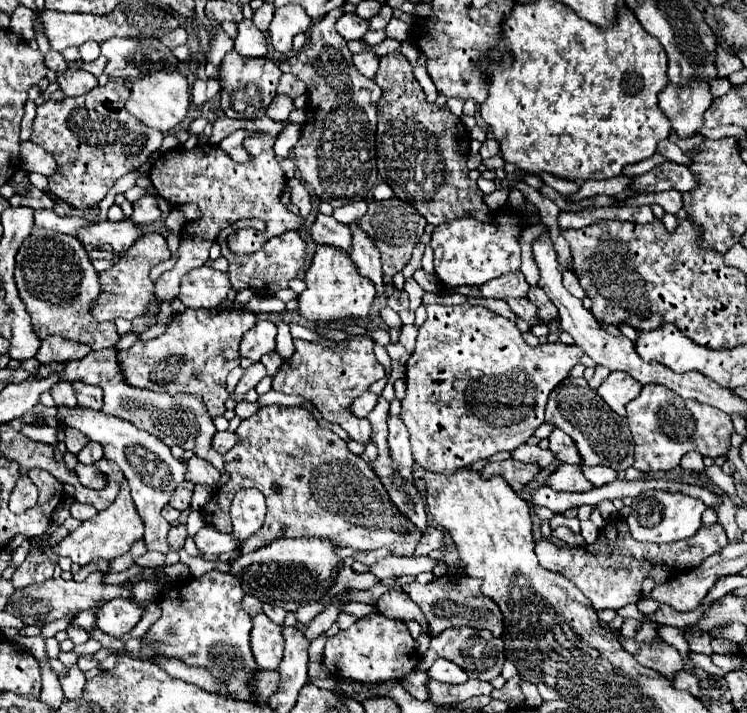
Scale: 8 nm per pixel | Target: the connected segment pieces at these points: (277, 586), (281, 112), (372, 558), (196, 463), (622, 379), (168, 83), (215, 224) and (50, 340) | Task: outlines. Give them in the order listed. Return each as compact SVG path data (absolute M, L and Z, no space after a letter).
M279 539L255 553L241 555L231 565L231 573L239 579L247 595L259 597L263 603L279 605L285 611L297 611L299 607L321 601L329 595L333 575L343 567L343 559L335 553L335 549L339 549L339 545L333 545L331 539Z
M275 97L273 103L267 107L265 115L273 121L287 121L289 113L293 111L293 99L287 97Z
M385 548L373 551L357 551L357 553L355 553L355 557L357 557L361 563L365 563L365 565L373 565L373 563L377 563L379 559L390 555L392 555L392 553Z
M191 457L189 461L185 461L185 465L187 465L187 479L191 483L199 483L199 485L213 489L221 477L217 469L209 465L207 461L203 461L201 457Z
M609 373L597 389L601 399L619 415L625 415L625 405L635 399L639 391L641 385L629 373Z
M157 71L137 79L131 87L131 95L125 103L125 109L137 117L141 123L158 129L162 133L169 132L185 119L189 109L189 85L187 79L177 71Z
M253 133L243 141L243 147L253 155L251 163L239 165L235 163L219 145L197 145L193 149L177 147L169 153L163 153L157 163L151 165L149 179L157 193L169 203L195 203L201 209L201 219L187 221L181 229L181 247L179 259L175 267L161 275L155 285L155 303L149 305L145 315L157 315L159 305L163 301L173 301L179 295L179 283L185 273L197 269L209 261L211 243L217 239L219 231L227 225L255 217L265 221L267 237L275 237L285 231L303 231L303 217L289 213L289 209L281 203L281 195L285 189L285 175L281 165L273 153L275 137L267 133Z
M47 337L47 339L43 339L35 359L43 365L49 365L51 361L65 363L65 361L71 361L71 359L85 357L89 351L91 351L91 347L83 345L83 343L69 341L69 339L63 339L63 337Z

